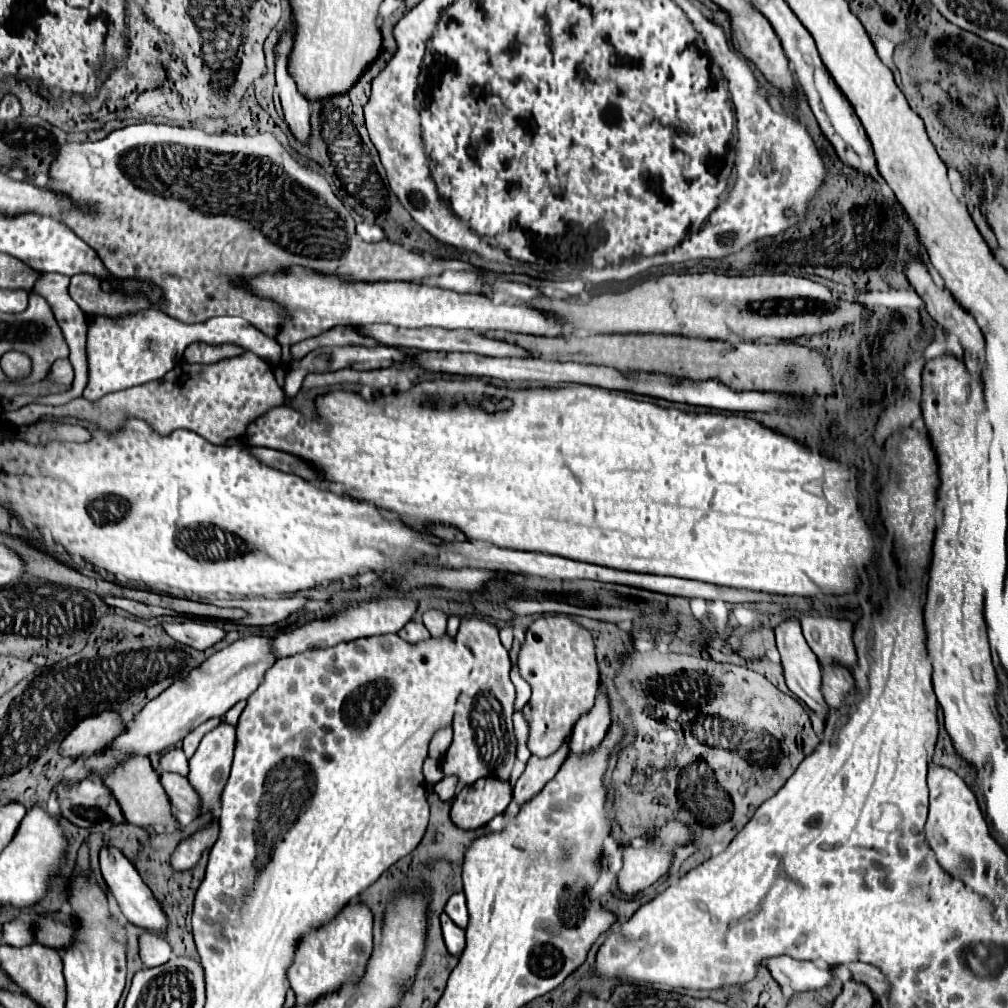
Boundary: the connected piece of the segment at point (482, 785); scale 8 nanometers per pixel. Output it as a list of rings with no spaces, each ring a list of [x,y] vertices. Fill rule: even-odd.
[[[478,779],[478,783],[472,783],[470,787],[464,787],[454,801],[450,809],[450,819],[460,829],[478,829],[488,825],[496,815],[502,815],[512,799],[512,787],[508,783],[500,783],[498,779]]]

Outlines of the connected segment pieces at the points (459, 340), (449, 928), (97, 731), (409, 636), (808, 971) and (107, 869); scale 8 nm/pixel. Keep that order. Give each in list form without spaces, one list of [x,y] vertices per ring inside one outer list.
[[[372,325],[372,327],[360,327],[360,331],[368,337],[374,337],[380,343],[386,343],[386,345],[390,343],[390,345],[400,345],[400,347],[416,347],[420,351],[462,351],[462,353],[478,353],[478,355],[486,355],[486,357],[520,357],[520,359],[534,357],[532,353],[528,353],[526,349],[522,349],[514,343],[488,339],[486,335],[482,335],[478,331],[470,331],[470,329],[448,331],[448,329],[440,329],[440,327],[400,329],[400,327],[392,327],[392,325]]]
[[[446,913],[440,915],[440,925],[442,925],[442,937],[444,937],[448,951],[452,955],[462,953],[464,951],[464,931],[460,927],[456,927]]]
[[[104,711],[96,717],[88,717],[78,723],[72,733],[62,741],[62,755],[90,755],[100,751],[112,737],[124,731],[120,717],[112,711]]]
[[[410,621],[410,623],[406,623],[406,625],[398,631],[398,635],[400,635],[404,641],[408,641],[408,643],[420,643],[420,641],[430,639],[428,629],[426,629],[424,623],[420,623],[420,621]]]
[[[786,955],[766,961],[772,977],[788,991],[816,991],[824,989],[834,981],[834,975],[828,967],[818,967],[810,961],[794,961]]]
[[[104,847],[100,851],[100,869],[102,869],[102,877],[108,885],[108,889],[112,891],[112,895],[116,897],[122,913],[126,915],[126,919],[130,923],[134,923],[140,929],[152,931],[156,935],[166,935],[170,929],[170,919],[166,915],[166,911],[160,907],[160,903],[154,899],[150,887],[140,879],[136,867],[114,847]]]

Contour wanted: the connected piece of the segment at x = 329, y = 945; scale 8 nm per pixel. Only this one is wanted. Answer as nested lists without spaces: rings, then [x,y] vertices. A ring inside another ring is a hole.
[[[358,901],[346,905],[334,921],[308,933],[296,951],[294,965],[288,969],[288,981],[300,1003],[316,1003],[318,999],[336,993],[344,985],[358,985],[366,973],[366,963],[372,953],[372,915]]]

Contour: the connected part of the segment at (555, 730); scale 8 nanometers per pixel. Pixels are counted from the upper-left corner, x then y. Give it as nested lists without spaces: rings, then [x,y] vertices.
[[[542,617],[528,627],[518,667],[532,687],[532,697],[524,707],[524,715],[530,721],[528,749],[544,759],[562,747],[574,723],[594,707],[600,683],[592,637],[568,617]]]

